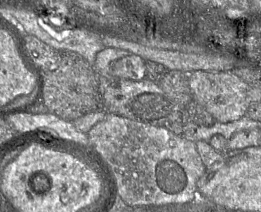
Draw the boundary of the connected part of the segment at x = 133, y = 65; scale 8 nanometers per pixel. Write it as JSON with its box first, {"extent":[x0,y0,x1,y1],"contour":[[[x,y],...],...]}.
{"extent":[93,48,146,81],"contour":[[[104,48],[97,53],[93,68],[98,76],[112,76],[133,81],[146,78],[145,61],[128,51]]]}

